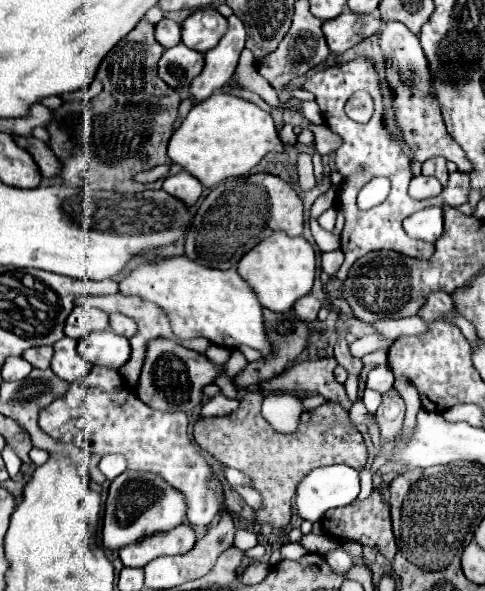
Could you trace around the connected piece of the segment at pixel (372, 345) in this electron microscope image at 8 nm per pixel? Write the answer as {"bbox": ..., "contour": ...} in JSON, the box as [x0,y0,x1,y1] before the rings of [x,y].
{"bbox":[350,335,393,358],"contour":[[[378,335],[365,336],[362,339],[357,339],[350,345],[350,352],[352,356],[362,358],[366,354],[375,352],[377,350],[388,351],[393,341],[385,340]]]}

